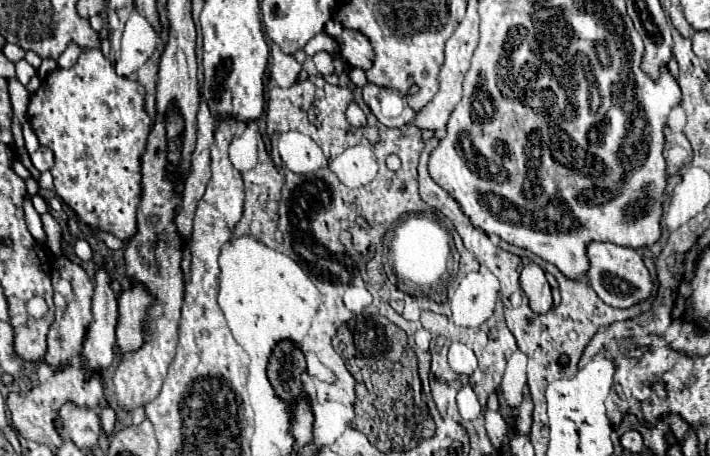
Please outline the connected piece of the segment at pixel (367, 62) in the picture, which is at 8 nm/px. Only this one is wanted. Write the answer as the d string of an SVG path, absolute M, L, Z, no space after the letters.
M347 28L343 30L341 54L347 58L347 62L353 62L353 66L359 66L363 70L371 68L371 64L373 64L373 46L357 30L347 30Z

